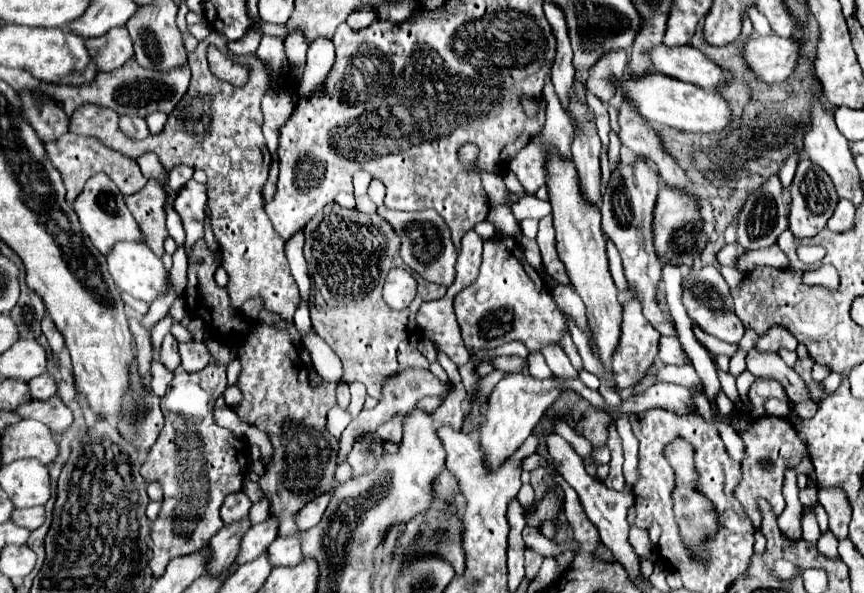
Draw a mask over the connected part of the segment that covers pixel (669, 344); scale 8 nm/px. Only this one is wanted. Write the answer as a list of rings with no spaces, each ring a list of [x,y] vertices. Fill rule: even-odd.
[[[661,336],[661,340],[659,340],[659,358],[665,364],[677,364],[677,366],[687,364],[685,352],[683,352],[677,336]]]

